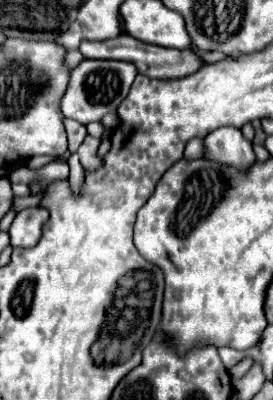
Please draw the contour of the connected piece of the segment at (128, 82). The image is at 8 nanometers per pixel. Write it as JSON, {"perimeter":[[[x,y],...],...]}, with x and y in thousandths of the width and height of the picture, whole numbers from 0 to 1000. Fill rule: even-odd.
{"perimeter":[[[308,150],[256,185],[256,210],[249,210],[249,225],[227,245],[234,290],[264,295],[264,300],[286,300],[293,310],[366,305],[381,285],[418,280],[440,265],[440,255],[469,240],[498,185],[505,185],[505,175],[476,155],[447,155],[447,150]]]}

